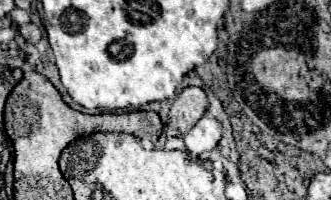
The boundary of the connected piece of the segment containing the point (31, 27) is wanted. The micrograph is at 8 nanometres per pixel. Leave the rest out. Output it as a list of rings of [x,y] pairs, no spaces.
[[[26,23],[26,25],[22,25],[18,31],[20,31],[20,35],[22,35],[28,43],[32,43],[32,45],[36,45],[36,43],[40,41],[40,37],[42,37],[40,29],[38,29],[34,23]]]

